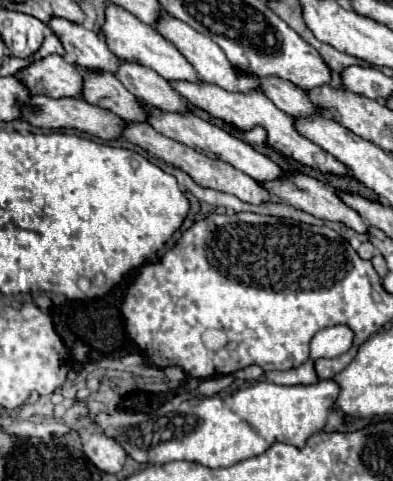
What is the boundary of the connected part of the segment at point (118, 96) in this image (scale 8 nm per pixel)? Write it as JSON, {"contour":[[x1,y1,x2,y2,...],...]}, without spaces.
{"contour":[[85,69,85,85,83,85,83,99,91,105,103,107,113,111,115,115,123,117,129,123,145,123,147,111,143,101,131,95,119,79,111,73,97,73]]}

